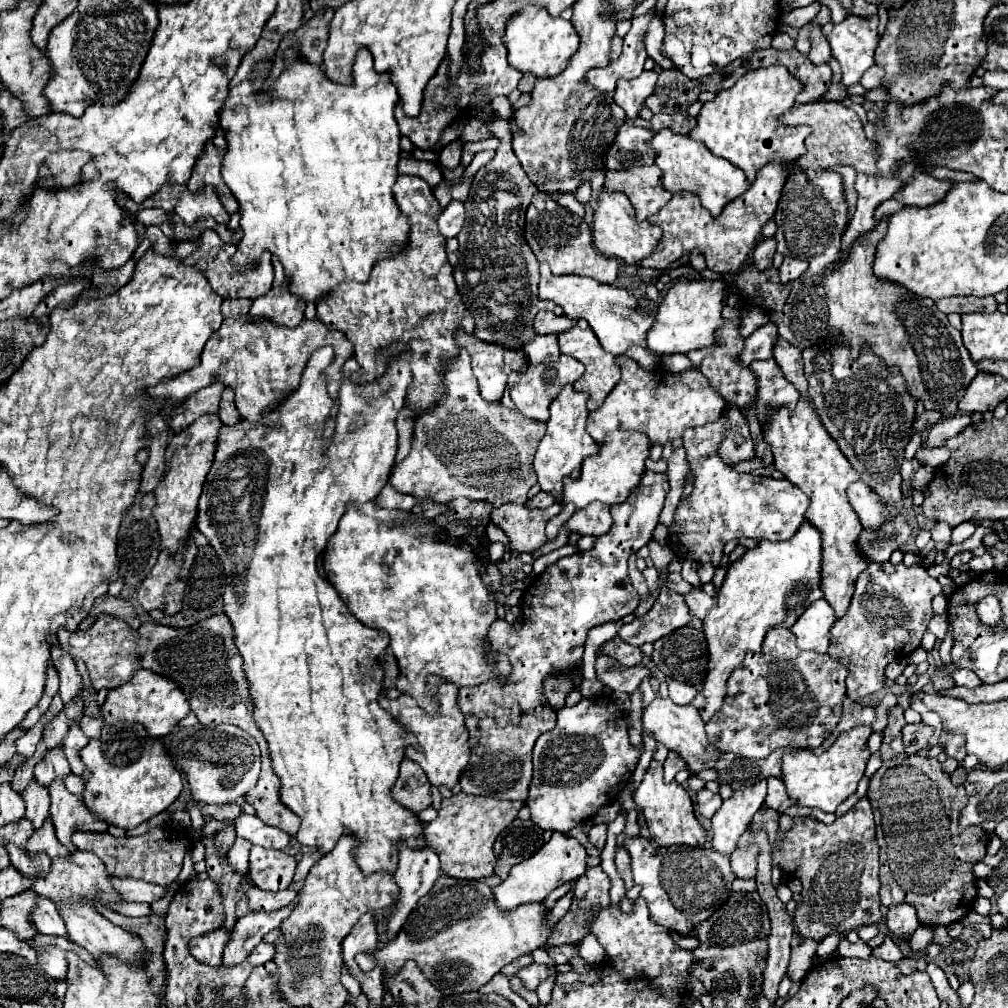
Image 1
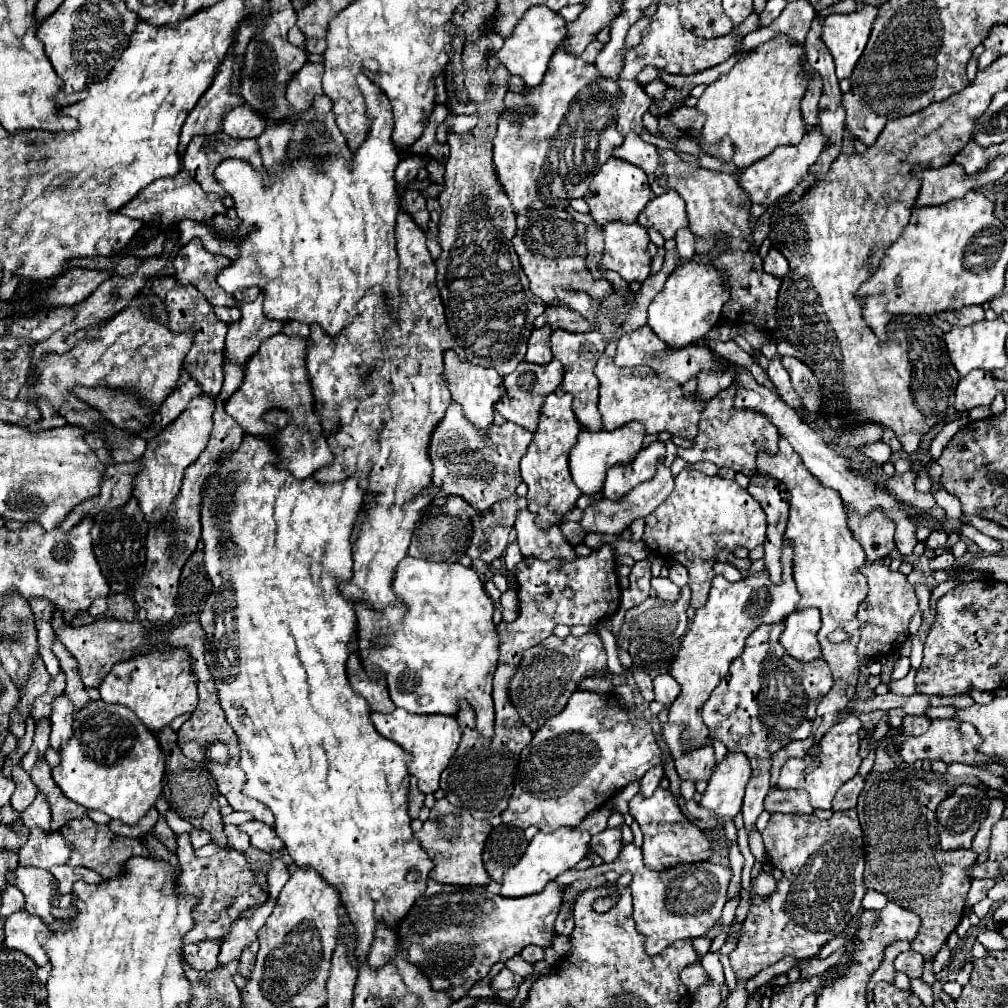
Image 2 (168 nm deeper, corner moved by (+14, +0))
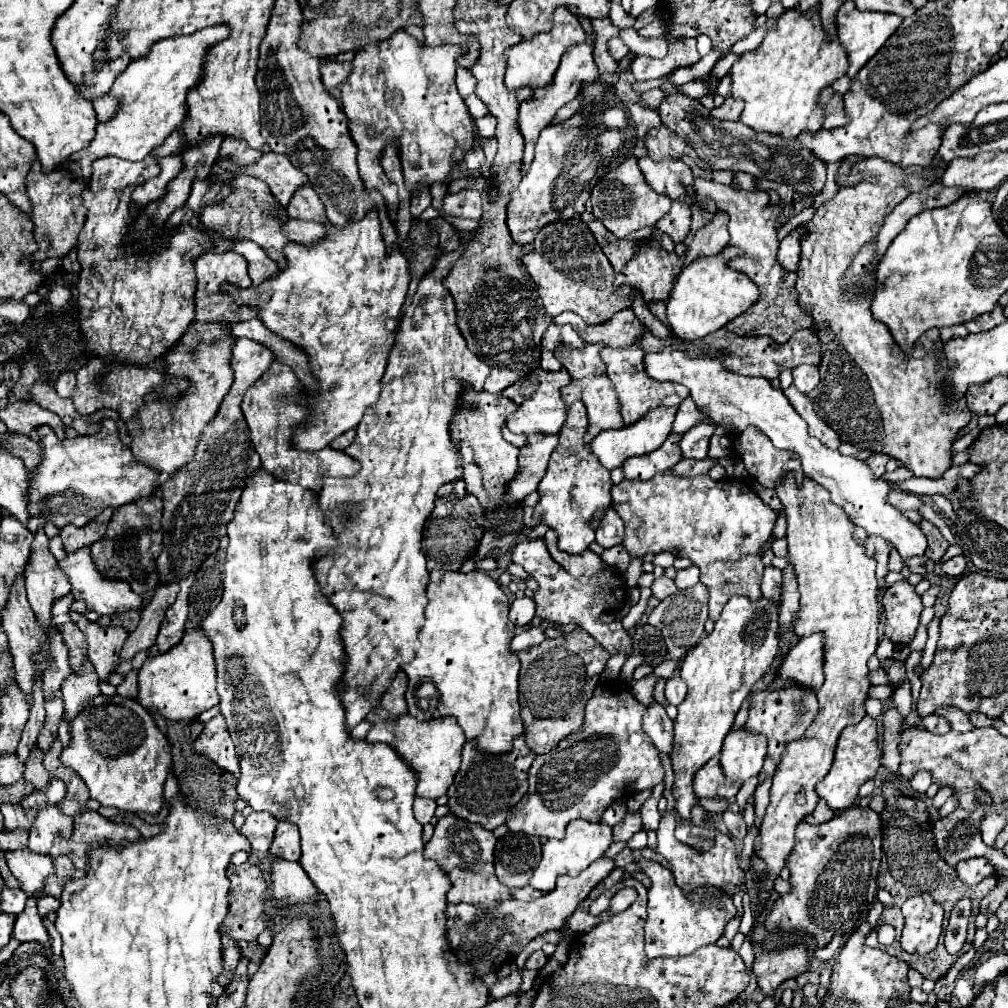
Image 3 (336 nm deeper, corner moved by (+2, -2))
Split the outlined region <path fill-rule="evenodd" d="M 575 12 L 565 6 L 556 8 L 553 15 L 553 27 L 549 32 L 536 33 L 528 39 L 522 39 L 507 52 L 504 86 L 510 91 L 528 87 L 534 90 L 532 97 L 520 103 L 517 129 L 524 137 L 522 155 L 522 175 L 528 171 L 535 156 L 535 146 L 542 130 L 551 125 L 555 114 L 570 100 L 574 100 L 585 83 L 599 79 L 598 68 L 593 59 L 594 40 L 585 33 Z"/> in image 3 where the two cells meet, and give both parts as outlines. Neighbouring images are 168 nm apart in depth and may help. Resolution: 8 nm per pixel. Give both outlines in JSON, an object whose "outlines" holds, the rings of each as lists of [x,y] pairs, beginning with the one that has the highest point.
{"outlines":[[[[565,6],[556,8],[553,15],[553,27],[549,32],[536,33],[528,39],[522,39],[507,52],[504,86],[510,91],[528,87],[532,90],[547,86],[552,82],[564,53],[572,46],[585,42],[589,36],[580,26],[580,20],[575,12]]],[[[588,36],[585,42],[572,46],[563,54],[559,68],[555,72],[552,82],[542,88],[534,89],[532,97],[525,102],[520,103],[518,110],[517,129],[524,137],[524,153],[522,155],[522,175],[528,171],[535,156],[535,146],[542,130],[551,125],[555,114],[570,100],[574,100],[579,94],[585,83],[592,83],[599,79],[598,68],[593,59],[593,43],[594,40]]]]}

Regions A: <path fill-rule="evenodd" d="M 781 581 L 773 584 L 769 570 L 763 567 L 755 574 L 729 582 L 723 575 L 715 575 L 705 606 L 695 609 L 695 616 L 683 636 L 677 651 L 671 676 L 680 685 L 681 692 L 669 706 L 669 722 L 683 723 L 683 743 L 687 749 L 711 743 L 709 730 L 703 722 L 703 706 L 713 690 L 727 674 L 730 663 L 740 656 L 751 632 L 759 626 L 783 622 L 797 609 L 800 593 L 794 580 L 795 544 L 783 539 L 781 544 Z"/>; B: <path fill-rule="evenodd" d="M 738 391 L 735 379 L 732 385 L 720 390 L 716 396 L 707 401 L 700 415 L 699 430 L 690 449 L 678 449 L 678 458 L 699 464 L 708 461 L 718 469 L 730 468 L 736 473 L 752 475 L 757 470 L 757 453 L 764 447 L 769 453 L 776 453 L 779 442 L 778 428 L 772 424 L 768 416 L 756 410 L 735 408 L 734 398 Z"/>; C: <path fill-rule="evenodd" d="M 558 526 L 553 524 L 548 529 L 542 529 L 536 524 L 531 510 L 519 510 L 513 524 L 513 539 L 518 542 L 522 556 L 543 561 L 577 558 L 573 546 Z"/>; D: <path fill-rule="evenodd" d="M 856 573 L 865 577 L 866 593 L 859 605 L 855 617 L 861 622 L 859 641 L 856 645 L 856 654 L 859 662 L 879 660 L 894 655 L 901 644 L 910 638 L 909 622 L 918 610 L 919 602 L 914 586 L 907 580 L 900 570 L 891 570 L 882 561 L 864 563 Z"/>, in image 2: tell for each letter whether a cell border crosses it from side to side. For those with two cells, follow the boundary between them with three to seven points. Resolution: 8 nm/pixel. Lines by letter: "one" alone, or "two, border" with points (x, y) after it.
A: one
B: one
C: one
D: one

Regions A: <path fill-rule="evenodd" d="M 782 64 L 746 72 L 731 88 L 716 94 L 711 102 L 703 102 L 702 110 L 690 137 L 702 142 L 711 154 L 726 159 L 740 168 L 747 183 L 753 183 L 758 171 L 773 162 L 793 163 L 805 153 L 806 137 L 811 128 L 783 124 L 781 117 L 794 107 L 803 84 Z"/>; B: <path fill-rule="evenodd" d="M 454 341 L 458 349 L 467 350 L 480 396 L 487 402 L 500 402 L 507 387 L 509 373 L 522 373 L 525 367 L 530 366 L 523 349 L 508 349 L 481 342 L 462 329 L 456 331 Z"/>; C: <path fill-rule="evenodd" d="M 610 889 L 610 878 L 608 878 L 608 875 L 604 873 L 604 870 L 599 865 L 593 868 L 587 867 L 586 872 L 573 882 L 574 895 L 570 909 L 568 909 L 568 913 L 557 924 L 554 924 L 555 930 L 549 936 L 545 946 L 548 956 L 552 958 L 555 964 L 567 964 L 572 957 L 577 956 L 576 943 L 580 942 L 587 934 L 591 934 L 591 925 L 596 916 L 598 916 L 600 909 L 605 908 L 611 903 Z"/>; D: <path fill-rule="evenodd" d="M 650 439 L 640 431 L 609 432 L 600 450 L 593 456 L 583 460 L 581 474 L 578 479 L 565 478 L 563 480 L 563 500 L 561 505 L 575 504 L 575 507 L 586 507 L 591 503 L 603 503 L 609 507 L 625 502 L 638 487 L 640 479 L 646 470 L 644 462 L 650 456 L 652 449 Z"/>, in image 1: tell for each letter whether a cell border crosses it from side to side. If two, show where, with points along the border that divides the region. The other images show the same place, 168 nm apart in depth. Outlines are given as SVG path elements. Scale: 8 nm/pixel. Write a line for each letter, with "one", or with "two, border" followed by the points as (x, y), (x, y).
A: one
B: one
C: two, border (547, 945), (561, 944), (574, 945)
D: one

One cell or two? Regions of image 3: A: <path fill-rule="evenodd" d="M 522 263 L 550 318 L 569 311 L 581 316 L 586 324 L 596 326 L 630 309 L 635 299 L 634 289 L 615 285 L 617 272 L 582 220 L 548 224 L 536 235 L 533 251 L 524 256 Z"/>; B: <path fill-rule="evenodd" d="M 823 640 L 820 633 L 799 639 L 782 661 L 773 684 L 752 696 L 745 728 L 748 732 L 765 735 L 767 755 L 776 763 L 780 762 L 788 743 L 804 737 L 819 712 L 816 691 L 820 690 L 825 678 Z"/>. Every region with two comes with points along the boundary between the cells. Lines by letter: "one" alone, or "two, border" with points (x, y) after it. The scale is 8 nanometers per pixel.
A: one
B: two, border (771, 685), (777, 690), (791, 684), (815, 691)

